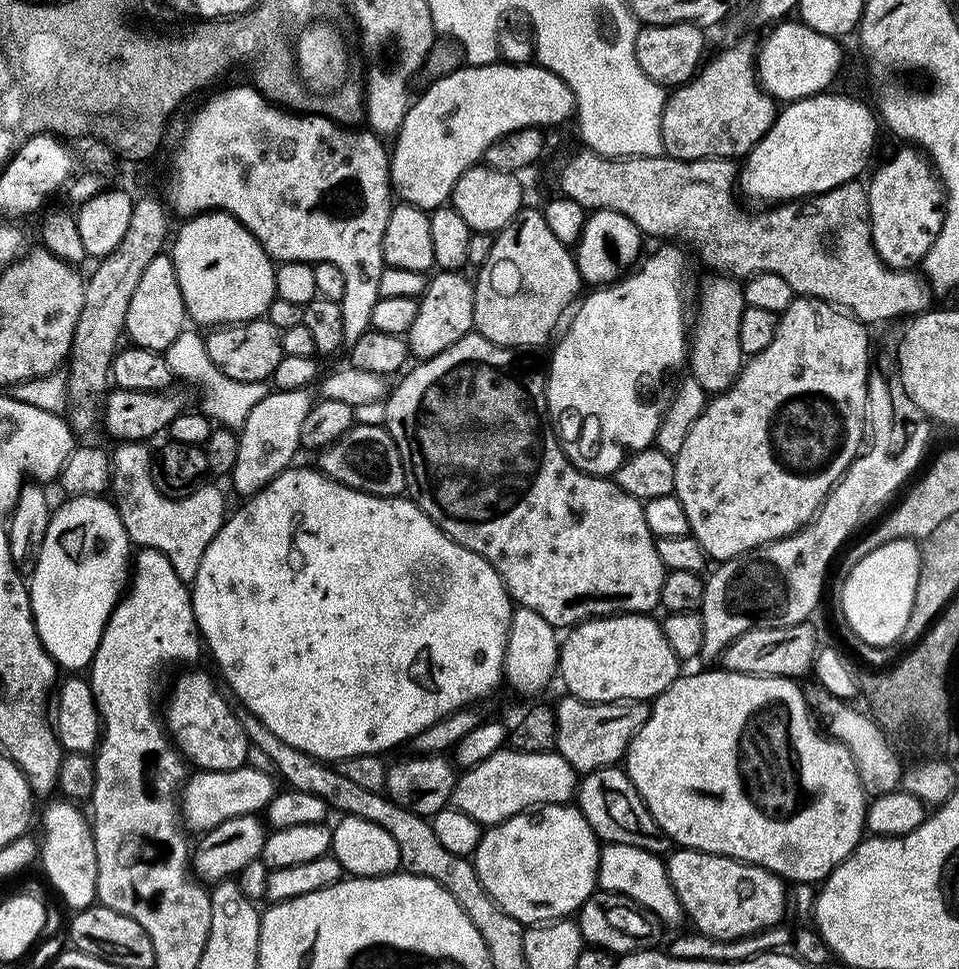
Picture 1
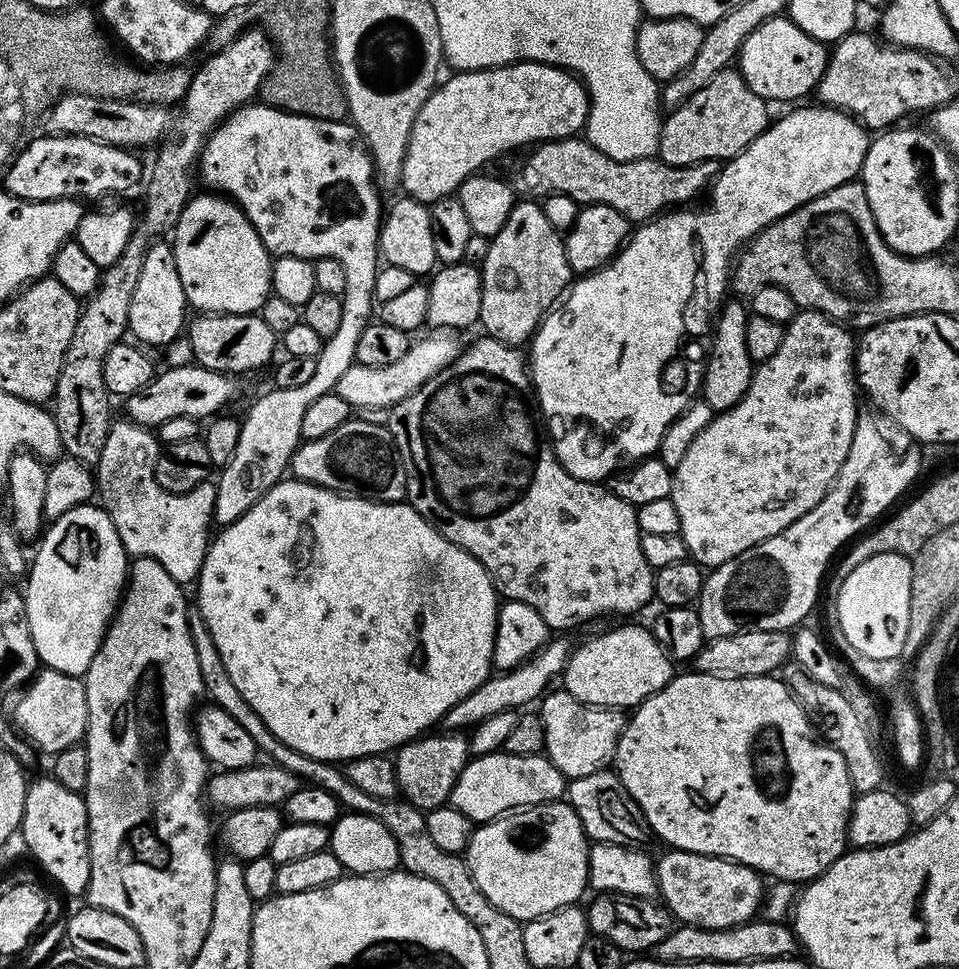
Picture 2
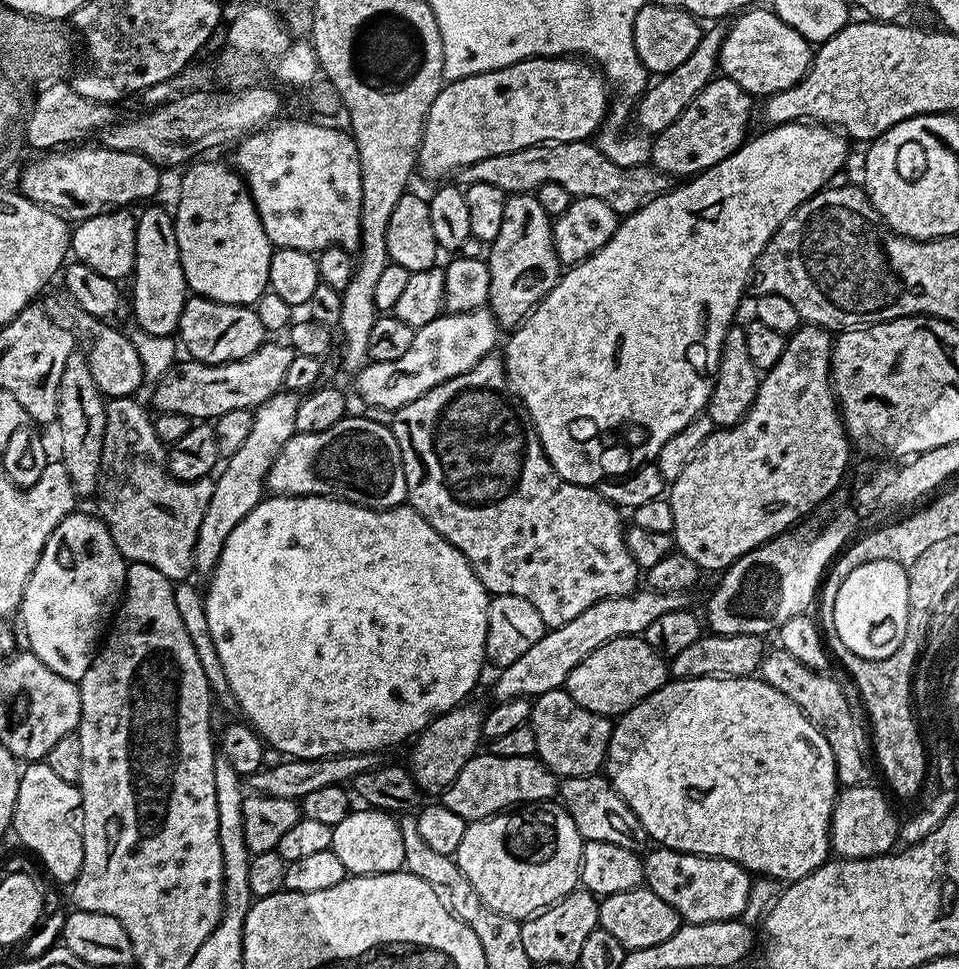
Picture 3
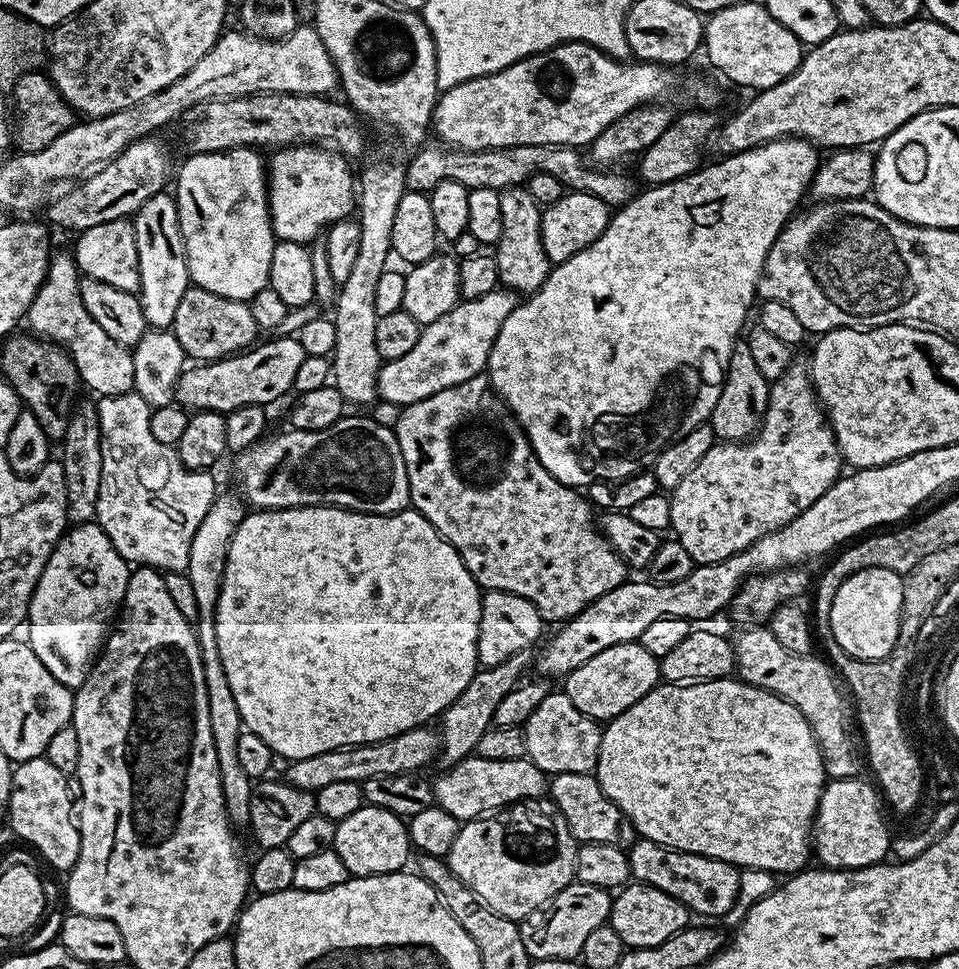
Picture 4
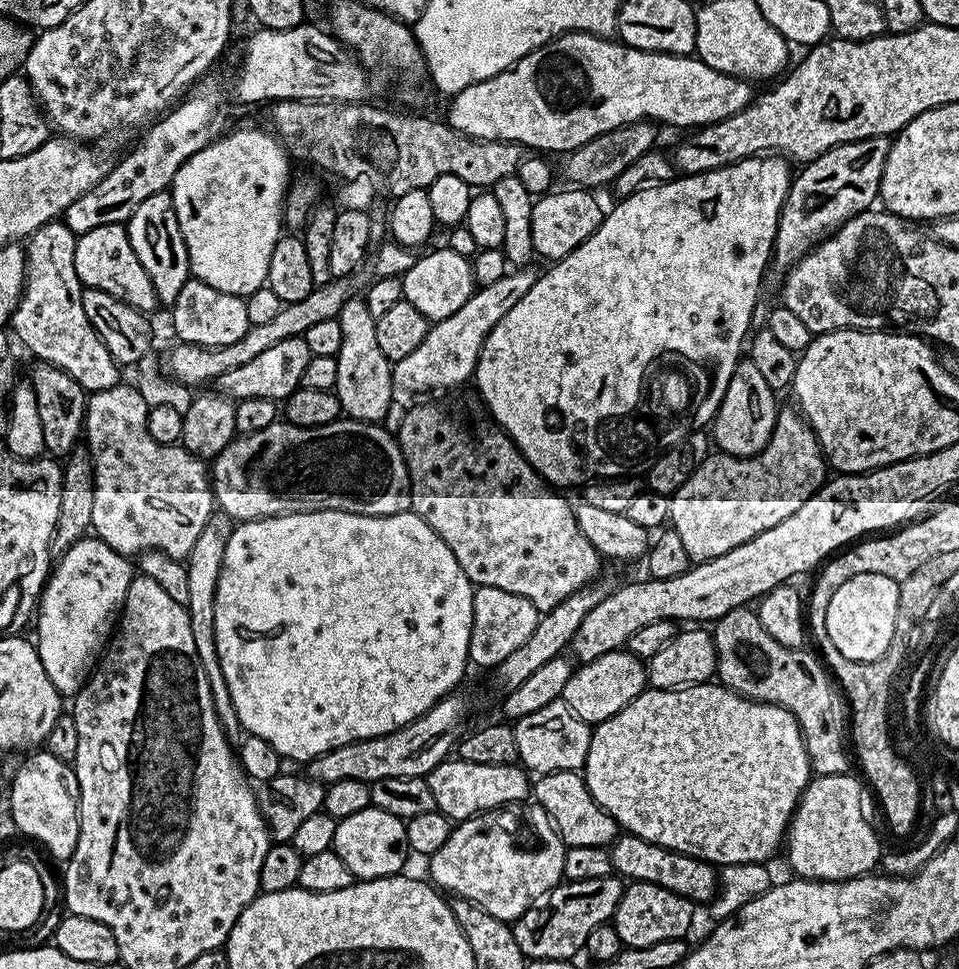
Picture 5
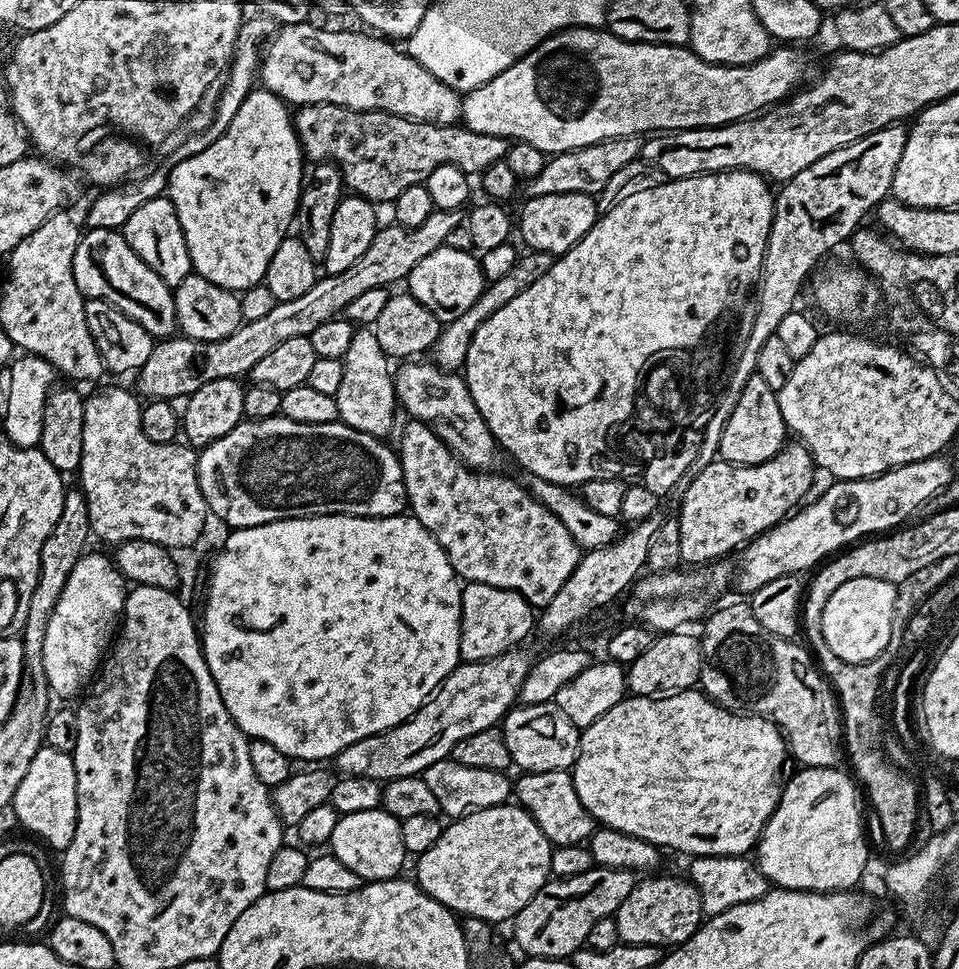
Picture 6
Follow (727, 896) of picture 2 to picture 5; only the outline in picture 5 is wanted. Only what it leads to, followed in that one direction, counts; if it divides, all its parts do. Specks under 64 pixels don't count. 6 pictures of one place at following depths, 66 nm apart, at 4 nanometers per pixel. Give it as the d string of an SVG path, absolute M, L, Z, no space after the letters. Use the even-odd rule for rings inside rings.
M631 834L617 835L611 845L610 855L613 869L629 881L650 882L654 886L674 890L674 894L685 896L687 900L693 901L697 905L707 905L717 896L717 869L709 864L707 860L699 860L697 856L675 852L669 848L658 846L649 840L643 840L641 836Z

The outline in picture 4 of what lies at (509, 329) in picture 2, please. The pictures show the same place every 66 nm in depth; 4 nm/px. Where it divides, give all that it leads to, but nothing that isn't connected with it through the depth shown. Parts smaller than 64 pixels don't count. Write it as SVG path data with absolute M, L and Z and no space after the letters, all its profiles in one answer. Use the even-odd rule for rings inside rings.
M527 187L506 188L500 192L502 202L502 238L494 245L496 265L500 271L500 284L520 294L536 292L546 282L550 265L540 233L541 205L530 198Z

